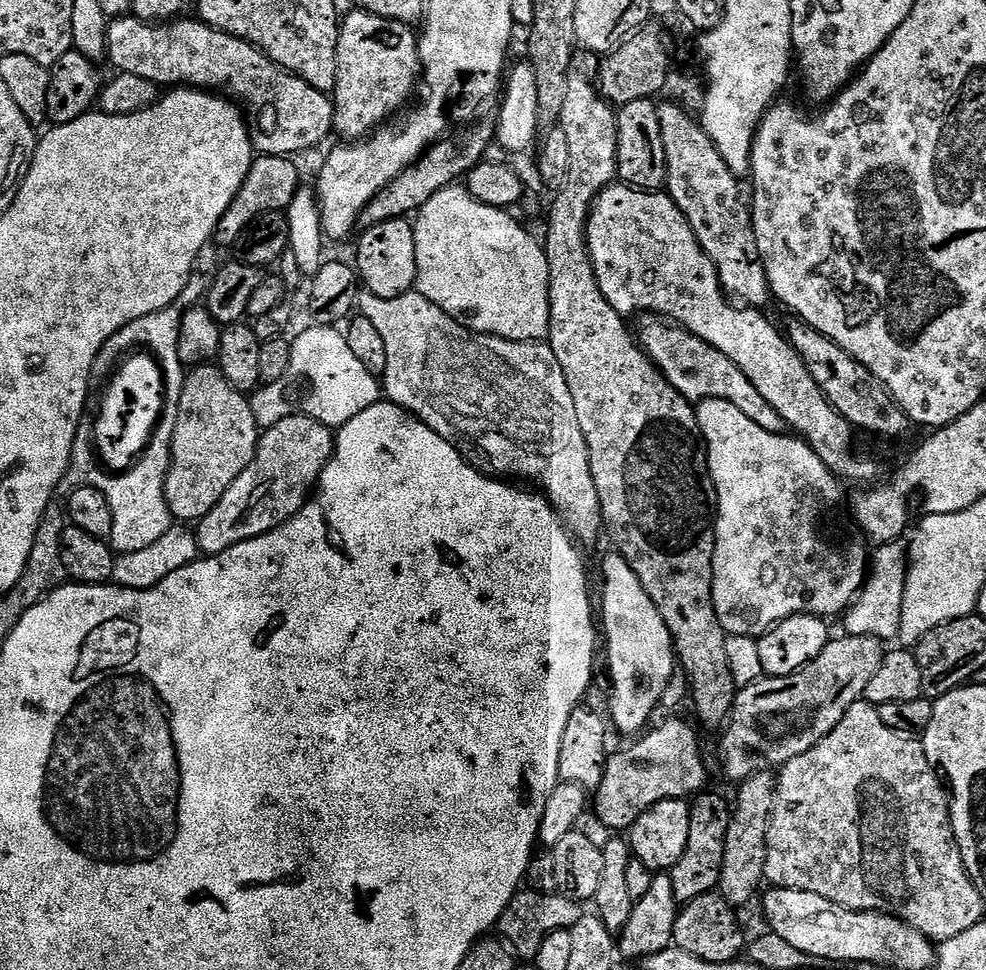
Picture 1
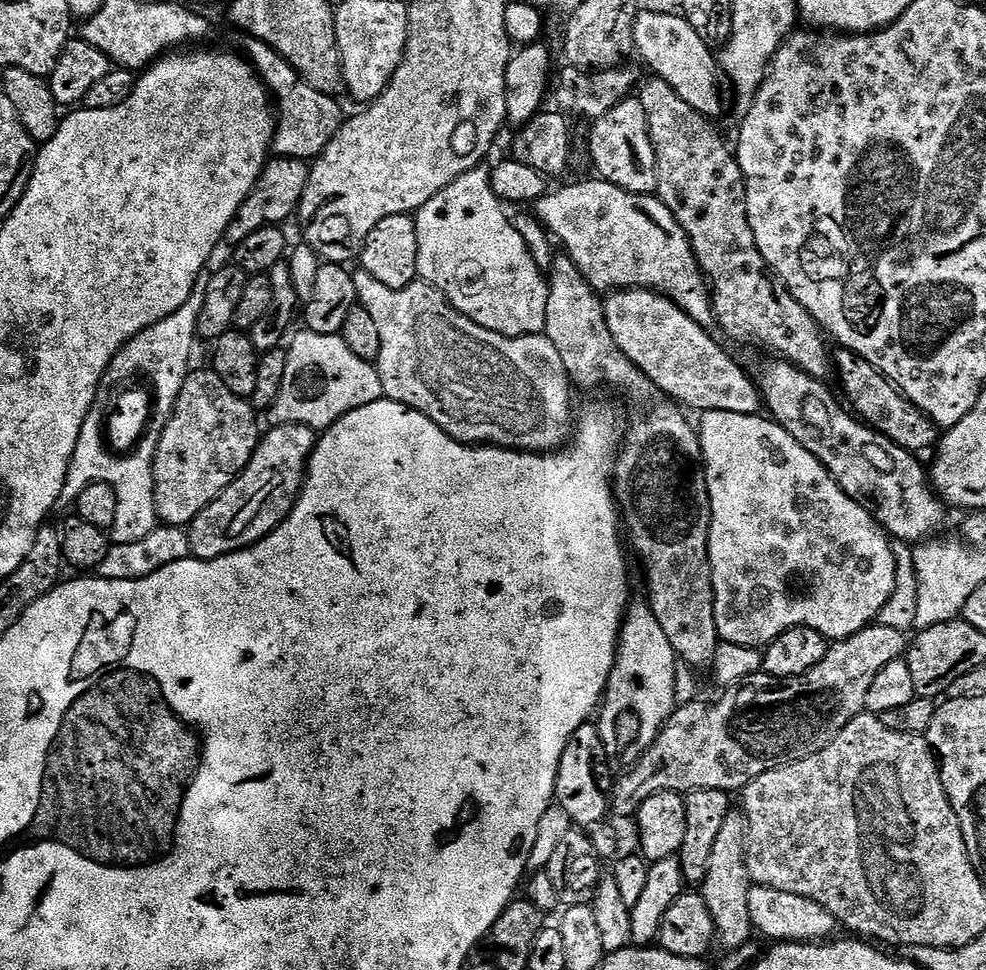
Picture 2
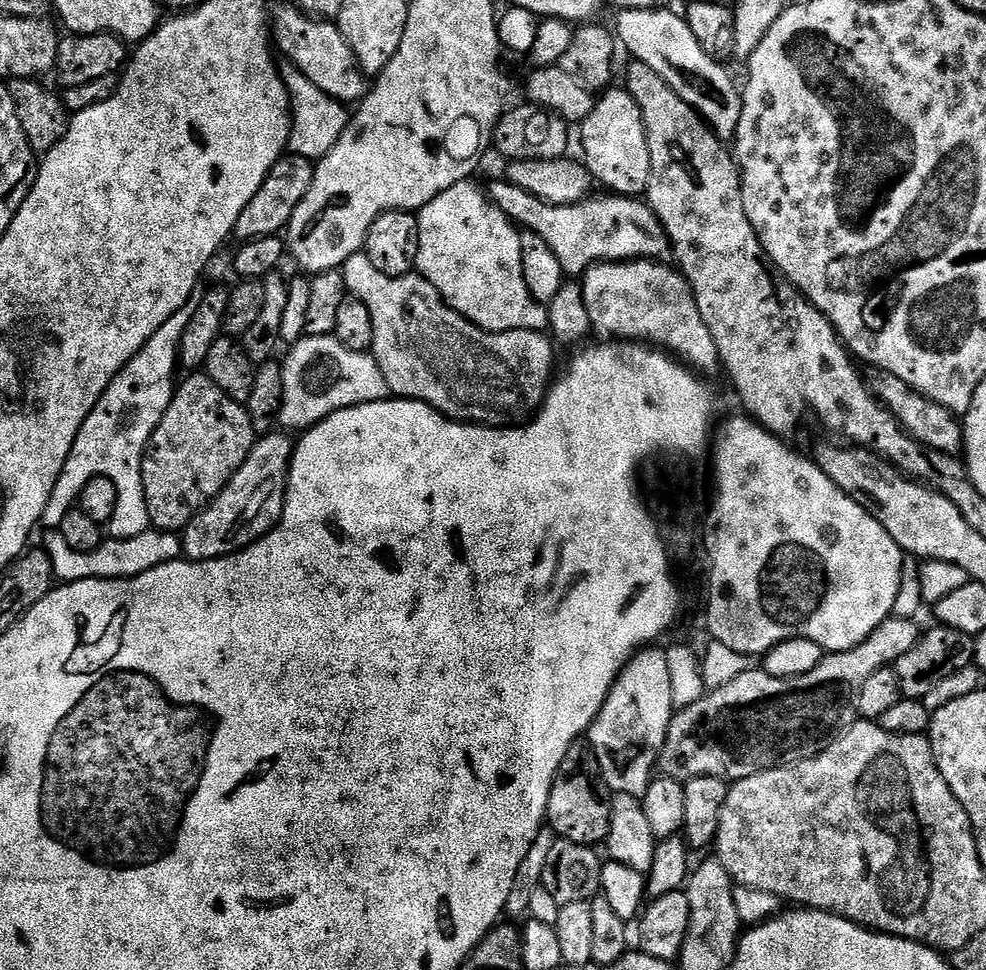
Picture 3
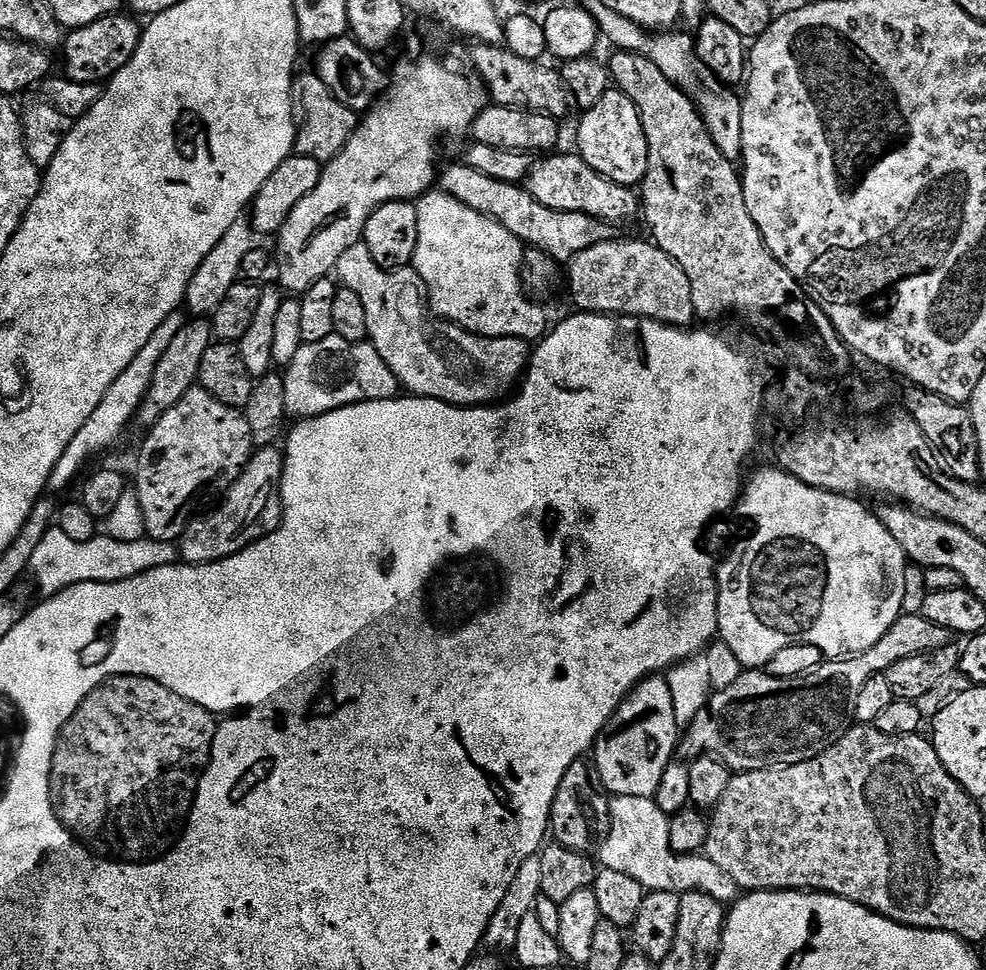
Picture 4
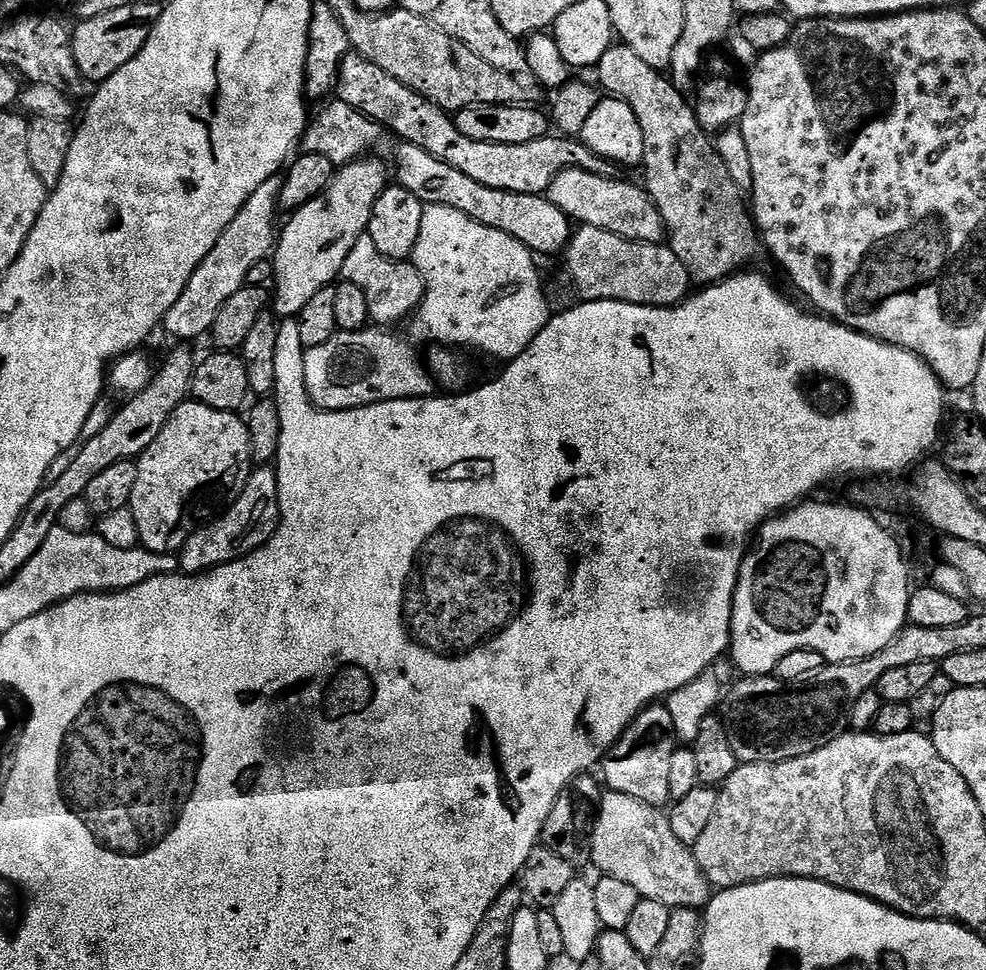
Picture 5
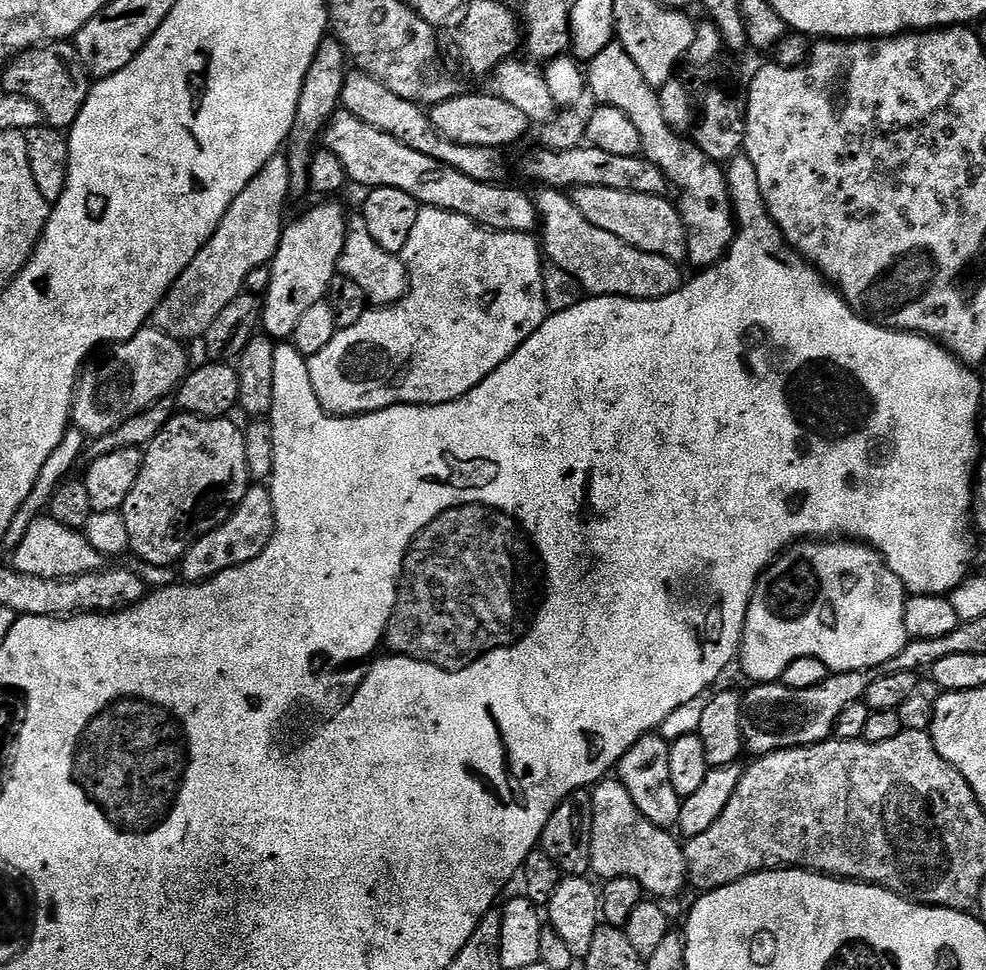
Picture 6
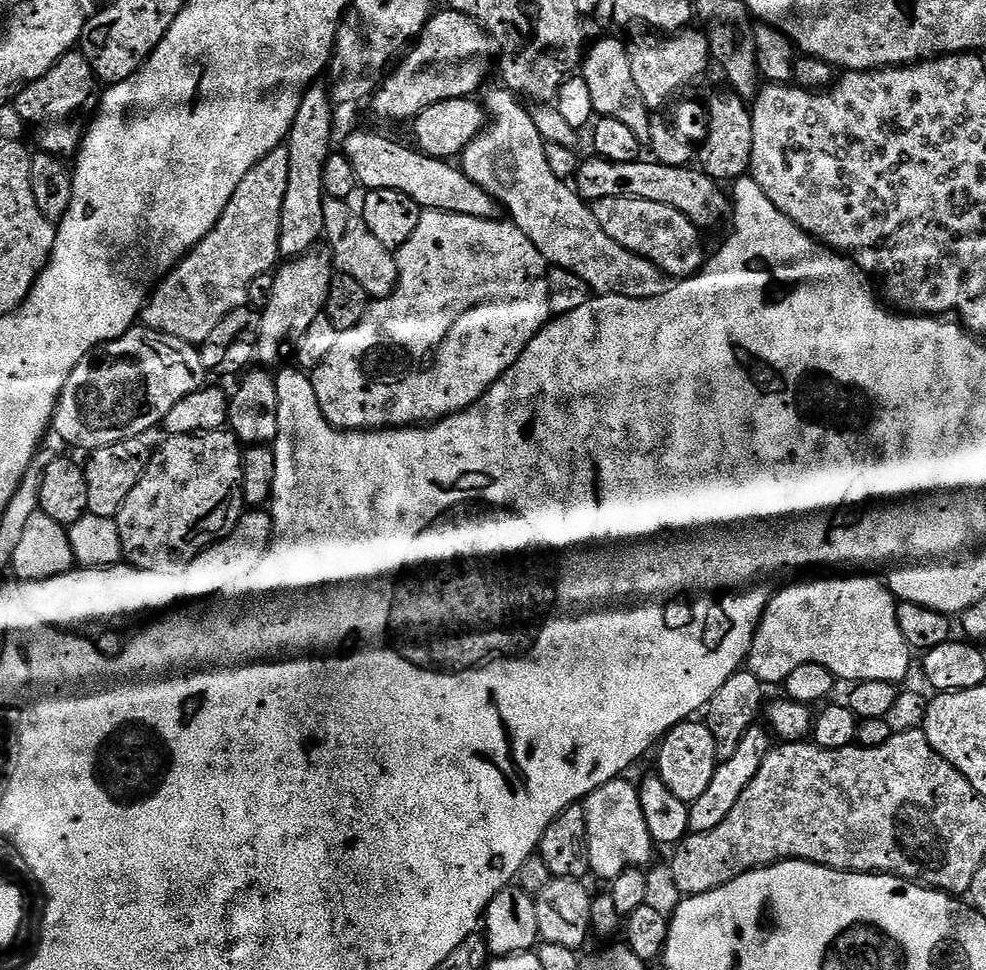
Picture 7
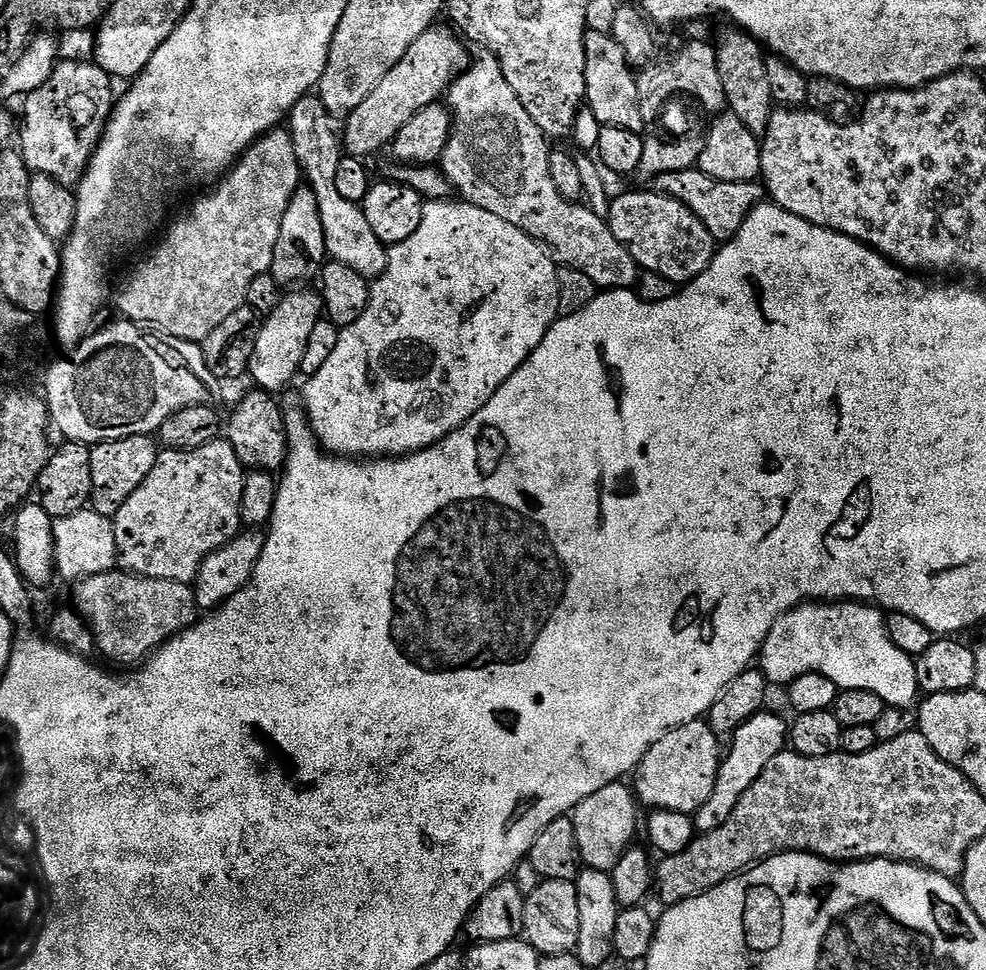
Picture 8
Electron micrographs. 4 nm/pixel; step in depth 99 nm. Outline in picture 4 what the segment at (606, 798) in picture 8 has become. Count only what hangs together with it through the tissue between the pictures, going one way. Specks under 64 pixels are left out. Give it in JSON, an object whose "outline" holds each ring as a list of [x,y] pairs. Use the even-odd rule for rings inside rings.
{"outline":[[[617,796],[610,803],[610,826],[598,849],[598,860],[610,870],[630,874],[648,892],[701,892],[718,903],[731,906],[740,899],[741,888],[706,854],[677,856],[669,844],[669,817],[653,797]]]}

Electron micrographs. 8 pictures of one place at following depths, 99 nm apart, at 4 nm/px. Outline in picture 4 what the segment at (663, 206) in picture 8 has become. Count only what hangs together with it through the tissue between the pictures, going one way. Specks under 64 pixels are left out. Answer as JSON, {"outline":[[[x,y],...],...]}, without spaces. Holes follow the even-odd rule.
{"outline":[[[548,154],[537,159],[526,181],[529,194],[542,202],[542,206],[550,206],[550,210],[593,216],[605,220],[609,226],[624,224],[641,215],[642,200],[633,189],[610,182],[602,174],[590,170],[579,154],[556,155]]]}

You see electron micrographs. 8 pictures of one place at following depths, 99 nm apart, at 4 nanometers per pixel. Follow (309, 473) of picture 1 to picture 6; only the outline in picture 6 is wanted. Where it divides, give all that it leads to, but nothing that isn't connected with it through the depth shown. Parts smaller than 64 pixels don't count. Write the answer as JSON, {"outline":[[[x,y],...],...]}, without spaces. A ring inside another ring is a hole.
{"outline":[[[264,486],[249,487],[242,502],[236,505],[229,516],[232,517],[225,524],[218,525],[213,532],[208,530],[197,536],[186,550],[184,559],[179,561],[179,575],[187,583],[198,584],[201,580],[211,580],[222,570],[230,570],[258,558],[258,554],[262,554],[262,550],[270,542],[272,533],[276,531],[272,494]]]}

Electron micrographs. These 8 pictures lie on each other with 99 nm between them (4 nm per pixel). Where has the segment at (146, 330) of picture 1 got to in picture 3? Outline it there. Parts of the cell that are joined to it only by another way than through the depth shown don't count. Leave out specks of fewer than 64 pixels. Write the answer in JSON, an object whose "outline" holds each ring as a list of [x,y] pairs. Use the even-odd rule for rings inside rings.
{"outline":[[[191,307],[178,310],[178,314],[174,314],[174,318],[170,318],[170,322],[166,322],[166,326],[162,326],[162,330],[158,330],[158,334],[154,334],[154,338],[150,338],[150,342],[146,342],[146,346],[142,346],[142,350],[138,350],[138,354],[134,354],[130,362],[126,362],[126,366],[112,379],[102,398],[98,398],[86,422],[82,422],[78,438],[74,438],[70,458],[66,458],[62,474],[58,474],[58,482],[54,482],[54,494],[50,494],[50,502],[46,502],[42,521],[45,529],[59,529],[62,518],[66,518],[71,508],[77,507],[86,482],[90,482],[95,476],[105,476],[110,478],[110,482],[114,482],[114,486],[118,486],[118,510],[114,510],[114,518],[106,526],[107,535],[113,540],[121,540],[149,531],[142,462],[150,438],[172,401],[172,375],[178,369],[182,334],[191,317]]]}

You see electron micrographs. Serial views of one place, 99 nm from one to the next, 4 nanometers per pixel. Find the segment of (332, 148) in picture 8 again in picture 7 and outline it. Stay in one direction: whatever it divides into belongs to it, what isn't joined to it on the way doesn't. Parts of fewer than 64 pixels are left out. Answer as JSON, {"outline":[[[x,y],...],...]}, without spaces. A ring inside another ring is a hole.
{"outline":[[[348,200],[324,201],[324,233],[326,241],[332,247],[330,259],[337,273],[354,278],[362,290],[366,290],[369,297],[383,298],[389,296],[396,288],[396,281],[400,279],[400,271],[396,265],[396,257],[366,226],[363,215],[351,208]]]}

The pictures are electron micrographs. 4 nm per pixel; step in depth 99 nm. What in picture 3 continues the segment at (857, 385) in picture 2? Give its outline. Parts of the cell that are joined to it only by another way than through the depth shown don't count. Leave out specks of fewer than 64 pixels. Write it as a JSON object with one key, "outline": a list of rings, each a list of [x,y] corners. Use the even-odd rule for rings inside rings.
{"outline":[[[869,367],[867,371],[866,383],[872,389],[872,395],[890,410],[890,414],[894,414],[894,418],[912,439],[939,452],[956,454],[963,449],[964,426],[957,413],[946,410],[946,406],[938,406],[938,402],[918,394],[918,390],[906,386],[902,378],[894,378],[894,374],[874,367]]]}

